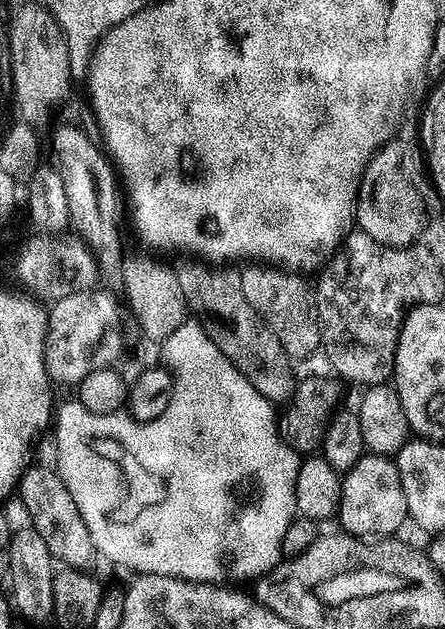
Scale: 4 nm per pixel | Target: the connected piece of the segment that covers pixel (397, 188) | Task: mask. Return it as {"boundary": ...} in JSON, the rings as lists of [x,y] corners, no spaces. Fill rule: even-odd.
{"boundary":[[[391,140],[378,149],[374,159],[366,165],[358,189],[357,229],[386,246],[409,246],[417,243],[427,217],[421,186],[422,178],[424,182],[423,155],[415,143],[414,147],[410,142],[398,141]]]}

